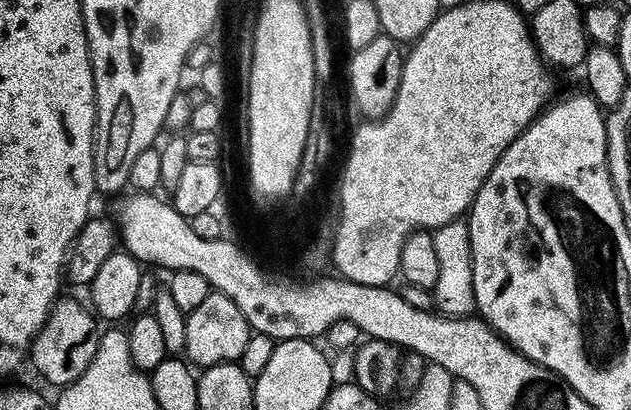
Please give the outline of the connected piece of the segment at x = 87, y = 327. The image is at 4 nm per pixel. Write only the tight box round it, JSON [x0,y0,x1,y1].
[29,298,100,389]

